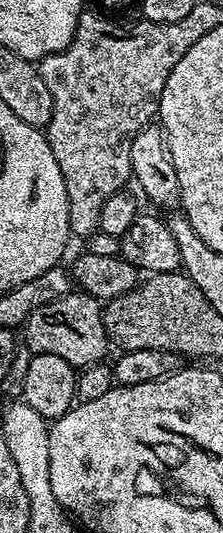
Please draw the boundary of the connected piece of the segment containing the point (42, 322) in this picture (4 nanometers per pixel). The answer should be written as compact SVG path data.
M71 292L60 300L52 300L52 304L44 304L44 308L36 308L32 316L24 324L26 330L25 345L34 354L51 354L60 356L60 360L68 360L75 368L85 368L103 361L106 354L108 335L102 319L103 303L90 294Z

